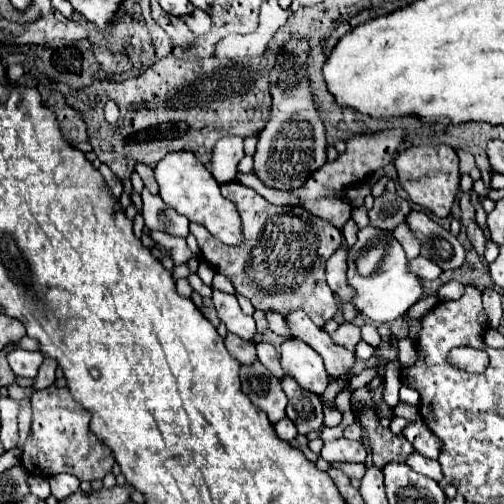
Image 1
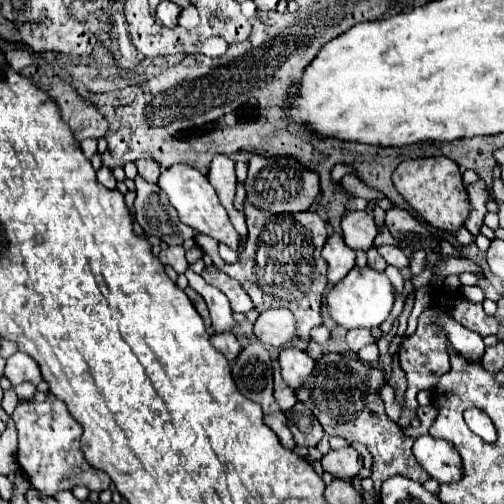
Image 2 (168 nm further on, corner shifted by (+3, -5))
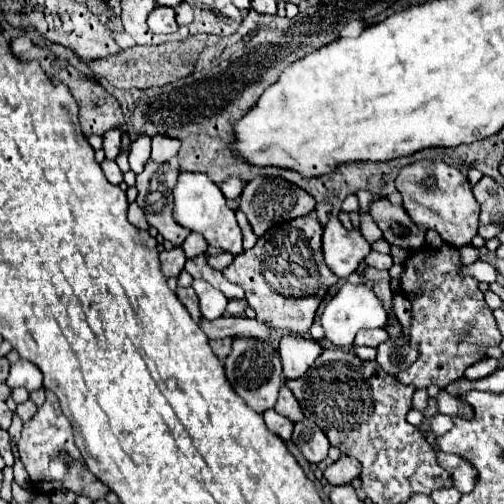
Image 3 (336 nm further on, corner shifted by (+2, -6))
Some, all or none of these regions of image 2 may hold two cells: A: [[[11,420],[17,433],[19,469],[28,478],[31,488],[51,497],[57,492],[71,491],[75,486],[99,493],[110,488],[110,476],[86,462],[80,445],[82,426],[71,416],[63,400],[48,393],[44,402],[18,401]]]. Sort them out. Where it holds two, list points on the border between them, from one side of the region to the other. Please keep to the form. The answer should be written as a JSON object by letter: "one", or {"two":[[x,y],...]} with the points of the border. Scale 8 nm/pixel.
{"A":"one"}

